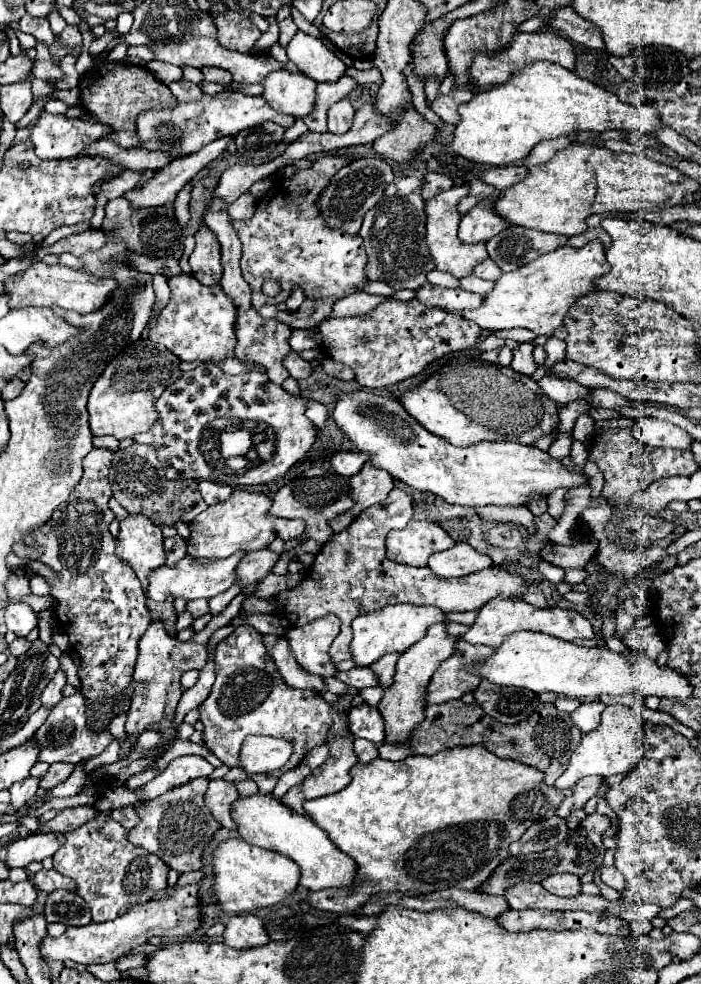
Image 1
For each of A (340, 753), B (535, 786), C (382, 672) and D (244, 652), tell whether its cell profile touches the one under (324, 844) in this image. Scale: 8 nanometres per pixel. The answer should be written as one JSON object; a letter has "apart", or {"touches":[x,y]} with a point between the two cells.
{"A":{"touches":[292,809]},"B":{"touches":[342,852]},"C":"apart","D":{"touches":[264,793]}}

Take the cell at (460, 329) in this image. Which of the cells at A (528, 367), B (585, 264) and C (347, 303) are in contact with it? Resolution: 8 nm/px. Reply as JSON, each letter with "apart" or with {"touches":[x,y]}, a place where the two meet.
{"A":"apart","B":{"touches":[472,322]},"C":{"touches":[364,313]}}

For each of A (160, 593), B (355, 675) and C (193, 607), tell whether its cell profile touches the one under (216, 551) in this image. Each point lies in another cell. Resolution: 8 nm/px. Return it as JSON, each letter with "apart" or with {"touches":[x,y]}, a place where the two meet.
{"A":{"touches":[215,559]},"B":"apart","C":"apart"}

